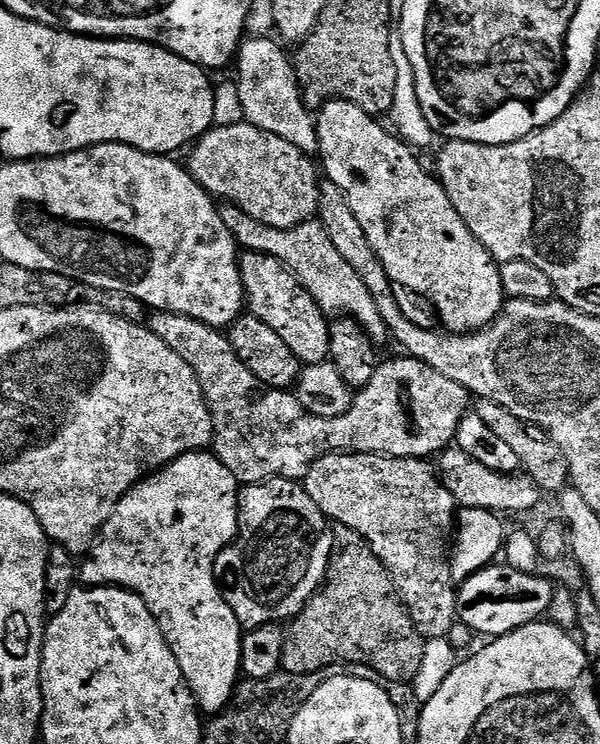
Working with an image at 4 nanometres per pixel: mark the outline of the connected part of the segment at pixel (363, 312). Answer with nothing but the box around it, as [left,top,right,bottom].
[220,203,389,345]

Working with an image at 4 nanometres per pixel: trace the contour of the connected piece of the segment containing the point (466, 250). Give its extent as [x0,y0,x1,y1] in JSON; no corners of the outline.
[315,100,506,333]

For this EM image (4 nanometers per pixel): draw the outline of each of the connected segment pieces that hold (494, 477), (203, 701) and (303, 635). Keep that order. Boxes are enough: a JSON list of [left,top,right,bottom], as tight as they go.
[[439,446,542,514],[78,451,242,714],[280,523,425,682]]

